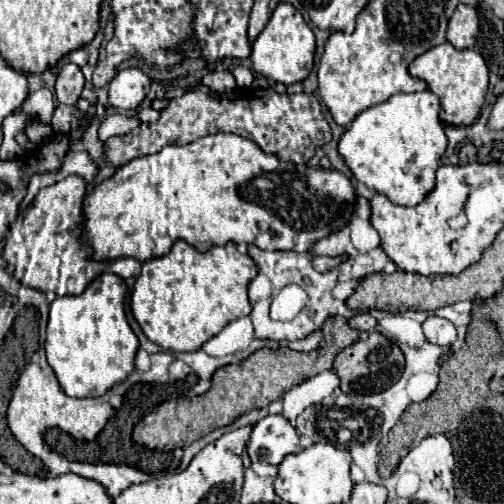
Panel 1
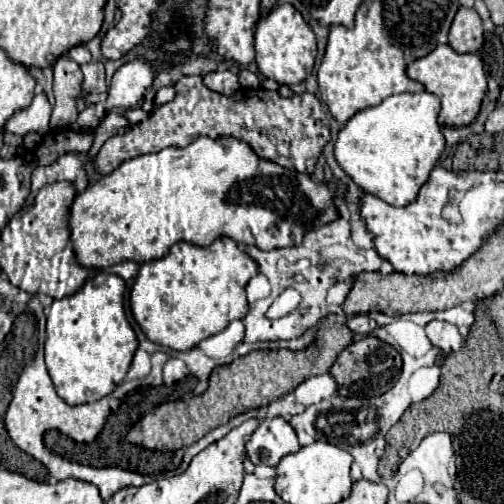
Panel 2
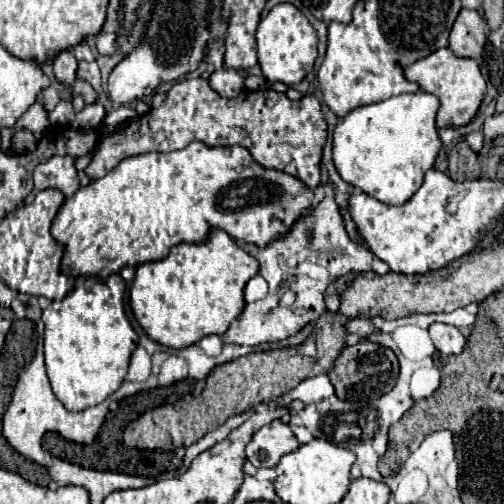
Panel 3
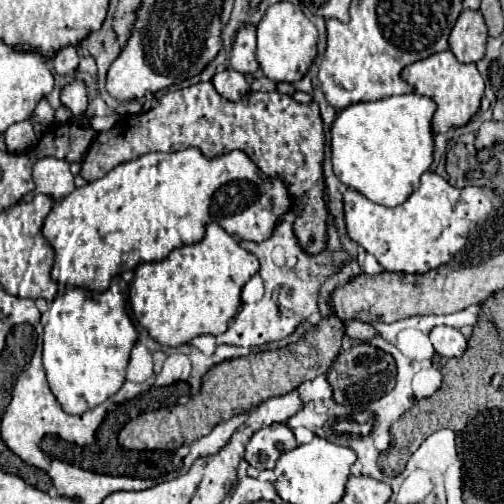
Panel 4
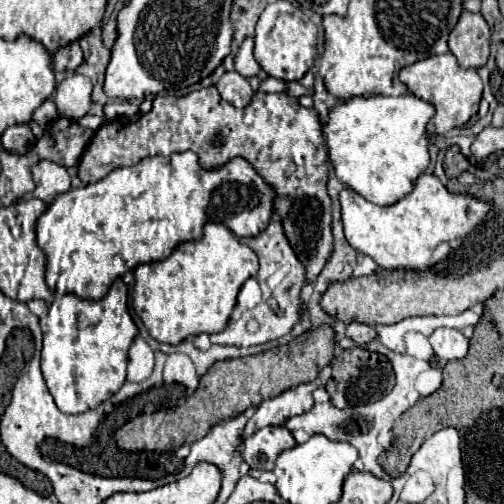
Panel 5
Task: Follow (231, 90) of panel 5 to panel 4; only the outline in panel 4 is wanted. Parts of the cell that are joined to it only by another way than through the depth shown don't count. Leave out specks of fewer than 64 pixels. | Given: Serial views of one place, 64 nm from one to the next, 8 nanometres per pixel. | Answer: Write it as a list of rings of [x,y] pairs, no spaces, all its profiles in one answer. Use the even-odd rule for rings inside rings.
[[[226,68],[224,72],[218,72],[212,78],[212,84],[214,84],[214,88],[220,96],[224,96],[226,100],[232,100],[232,102],[240,100],[244,94],[250,92],[250,84],[246,82],[246,78],[232,68]]]

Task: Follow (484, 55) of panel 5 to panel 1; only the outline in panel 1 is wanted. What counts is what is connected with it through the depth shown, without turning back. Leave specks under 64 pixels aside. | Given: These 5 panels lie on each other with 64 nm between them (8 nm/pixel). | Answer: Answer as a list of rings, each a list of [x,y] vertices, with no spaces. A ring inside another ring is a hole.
[[[458,4],[448,22],[448,32],[446,32],[448,42],[458,50],[472,48],[476,44],[478,24],[480,24],[480,20],[478,20],[476,8],[472,8],[468,4]]]

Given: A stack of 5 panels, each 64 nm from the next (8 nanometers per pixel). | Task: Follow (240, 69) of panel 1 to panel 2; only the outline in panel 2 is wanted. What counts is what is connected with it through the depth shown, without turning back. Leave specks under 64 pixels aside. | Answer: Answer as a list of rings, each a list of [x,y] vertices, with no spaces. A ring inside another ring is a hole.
[[[245,69],[245,70],[242,70],[240,73],[239,73],[239,76],[238,76],[238,79],[239,79],[239,82],[241,84],[242,87],[245,87],[245,88],[259,88],[260,86],[260,78],[258,77],[258,75],[253,75],[253,72]]]

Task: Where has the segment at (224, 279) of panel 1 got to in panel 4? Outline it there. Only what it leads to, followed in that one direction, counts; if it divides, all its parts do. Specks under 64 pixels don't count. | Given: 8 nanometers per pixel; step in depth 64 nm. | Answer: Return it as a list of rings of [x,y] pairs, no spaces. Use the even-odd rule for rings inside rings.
[[[208,224],[204,240],[174,248],[168,258],[160,262],[148,262],[140,264],[134,270],[134,282],[130,286],[130,304],[136,320],[148,330],[148,334],[166,346],[180,346],[188,344],[192,338],[202,334],[224,334],[228,328],[228,322],[234,318],[238,306],[240,306],[240,292],[242,286],[258,272],[260,262],[254,254],[244,250],[222,226]]]

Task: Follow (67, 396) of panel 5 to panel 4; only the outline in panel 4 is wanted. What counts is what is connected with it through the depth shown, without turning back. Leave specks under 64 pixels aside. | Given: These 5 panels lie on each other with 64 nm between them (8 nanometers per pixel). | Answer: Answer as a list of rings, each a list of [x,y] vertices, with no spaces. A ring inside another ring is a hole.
[[[120,276],[112,278],[108,290],[104,292],[88,292],[84,288],[72,286],[62,296],[58,296],[48,310],[48,320],[44,324],[44,370],[52,394],[68,414],[82,414],[86,408],[102,404],[106,398],[116,394],[126,380],[124,376],[130,350],[138,338],[138,332],[126,314],[126,290],[128,286]]]

